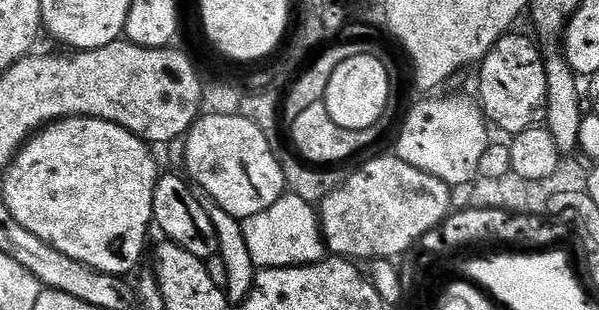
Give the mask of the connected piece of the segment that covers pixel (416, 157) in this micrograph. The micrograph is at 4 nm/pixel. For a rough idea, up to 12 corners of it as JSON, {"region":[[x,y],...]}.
{"region":[[477,100],[416,104],[395,154],[450,186],[490,146]]}

